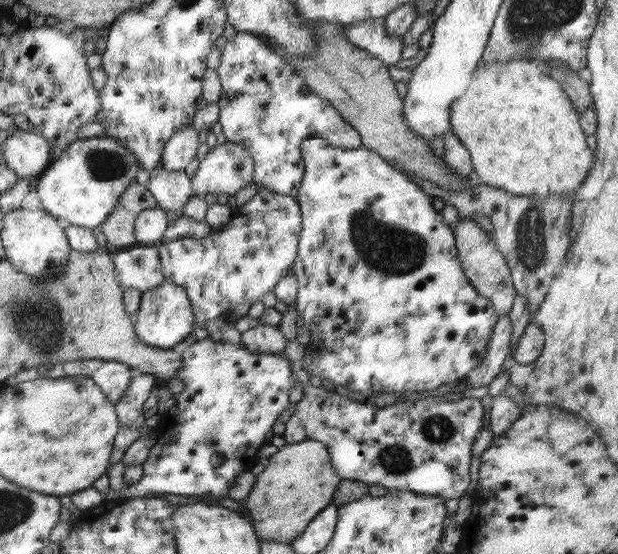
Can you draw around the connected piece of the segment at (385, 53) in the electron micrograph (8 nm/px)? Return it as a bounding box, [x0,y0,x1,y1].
[343,18,403,66]

